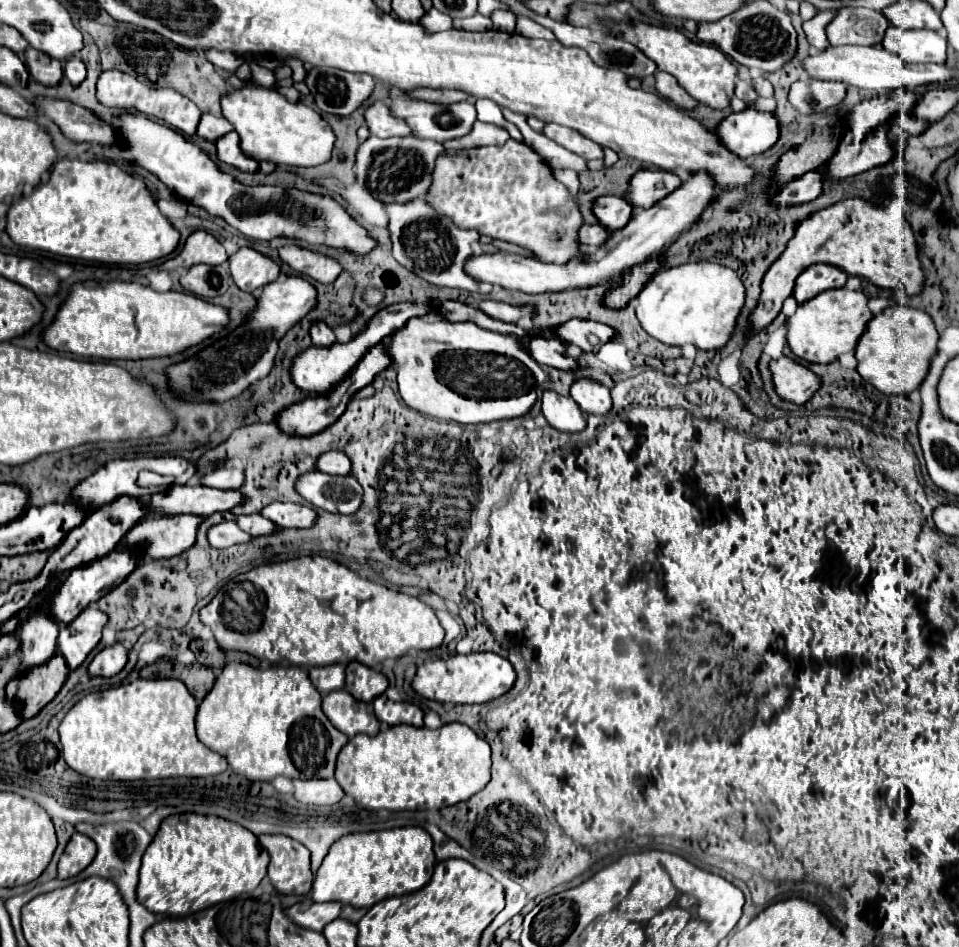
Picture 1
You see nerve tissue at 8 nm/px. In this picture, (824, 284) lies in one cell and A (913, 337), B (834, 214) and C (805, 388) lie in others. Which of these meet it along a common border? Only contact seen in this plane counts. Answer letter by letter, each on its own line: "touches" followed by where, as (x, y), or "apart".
A: apart
B: touches (816, 264)
C: apart

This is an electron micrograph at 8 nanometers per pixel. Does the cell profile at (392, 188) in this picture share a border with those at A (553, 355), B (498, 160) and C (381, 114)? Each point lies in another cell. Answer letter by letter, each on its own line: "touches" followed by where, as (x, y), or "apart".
A: apart
B: touches (434, 171)
C: touches (391, 136)

